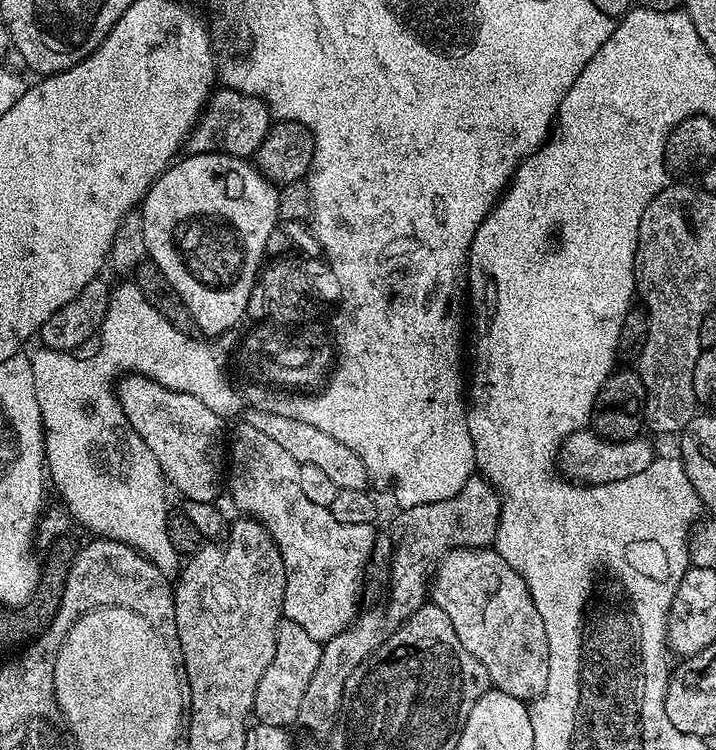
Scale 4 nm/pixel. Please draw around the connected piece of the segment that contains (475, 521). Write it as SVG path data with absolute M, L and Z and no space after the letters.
M473 474L446 502L426 502L422 506L410 506L397 511L388 528L388 540L379 541L374 556L376 572L388 576L376 584L377 604L366 612L361 611L351 626L334 638L323 641L318 658L318 670L306 686L302 706L298 706L296 724L308 732L331 732L336 717L340 715L342 694L350 674L371 652L378 650L410 614L414 614L430 596L430 581L437 564L455 548L486 548L496 539L496 527L500 525L501 495L483 476Z

